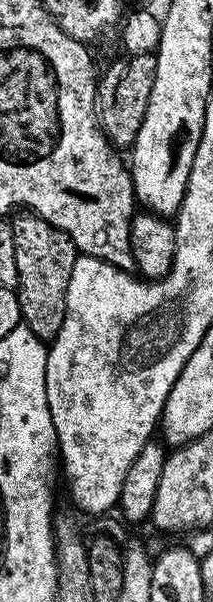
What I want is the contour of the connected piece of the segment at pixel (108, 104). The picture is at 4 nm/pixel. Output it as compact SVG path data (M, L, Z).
M131 53L121 56L107 67L103 77L101 74L96 112L99 126L110 144L126 151L133 146L140 131L140 123L144 123L144 111L148 111L152 83L156 83L156 56L154 53Z

